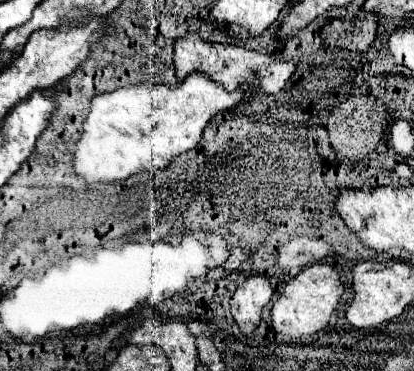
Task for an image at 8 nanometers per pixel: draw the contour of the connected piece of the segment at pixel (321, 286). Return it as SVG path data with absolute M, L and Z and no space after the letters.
M331 266L310 267L303 270L295 278L291 278L279 294L279 300L271 308L271 322L273 330L279 334L287 334L291 338L303 338L317 334L329 324L333 310L337 308L339 298L343 296L343 284L339 282L339 275Z

